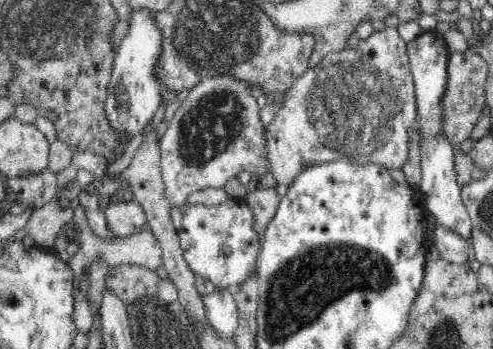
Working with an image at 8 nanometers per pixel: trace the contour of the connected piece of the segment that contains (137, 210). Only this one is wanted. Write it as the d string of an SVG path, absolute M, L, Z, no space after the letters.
M135 199L126 202L110 203L104 210L109 230L114 237L127 237L148 225L143 206Z

